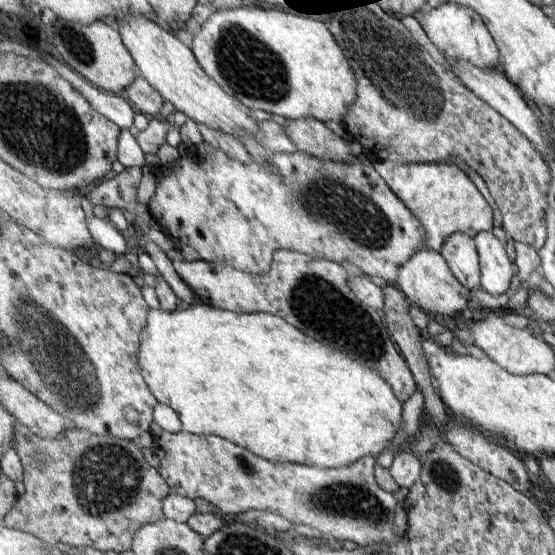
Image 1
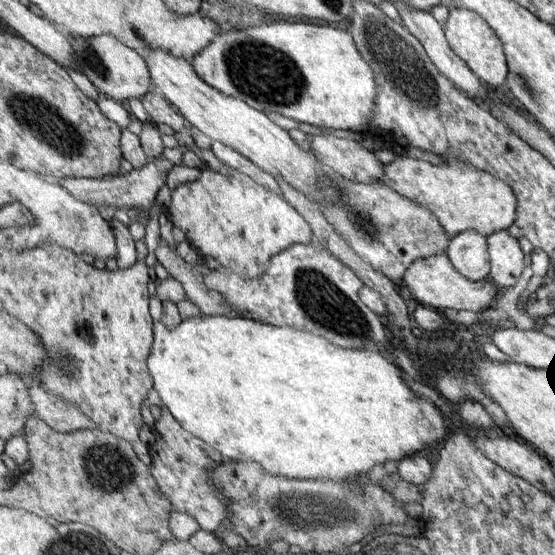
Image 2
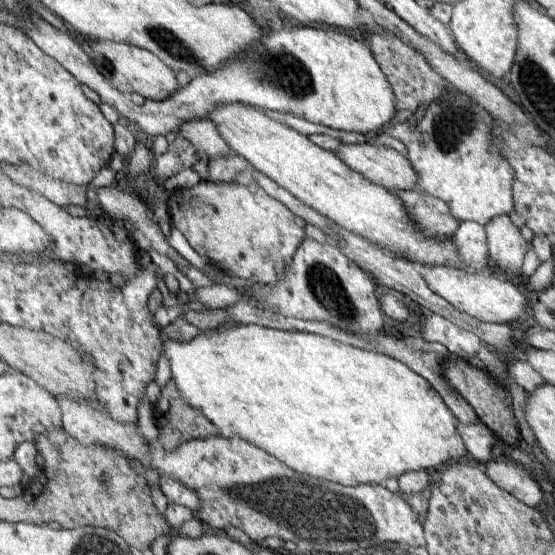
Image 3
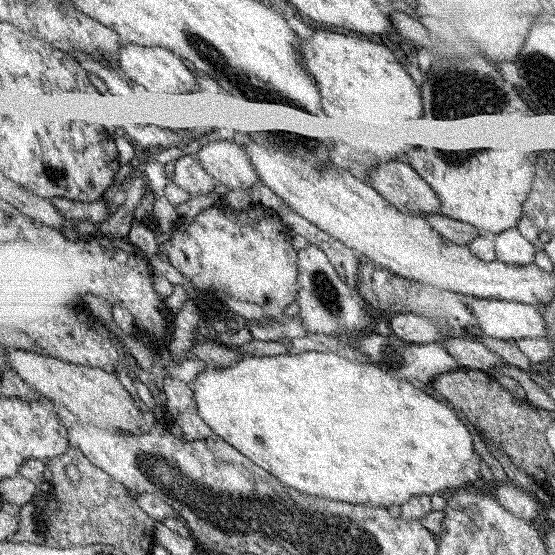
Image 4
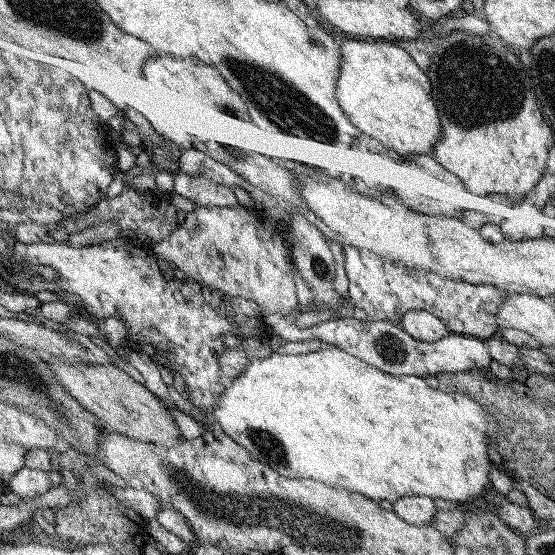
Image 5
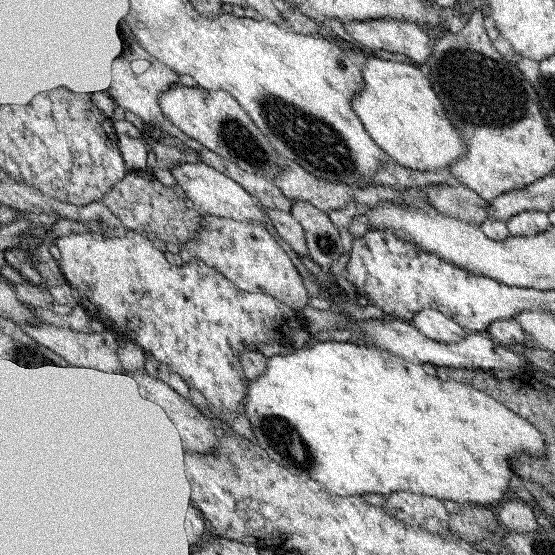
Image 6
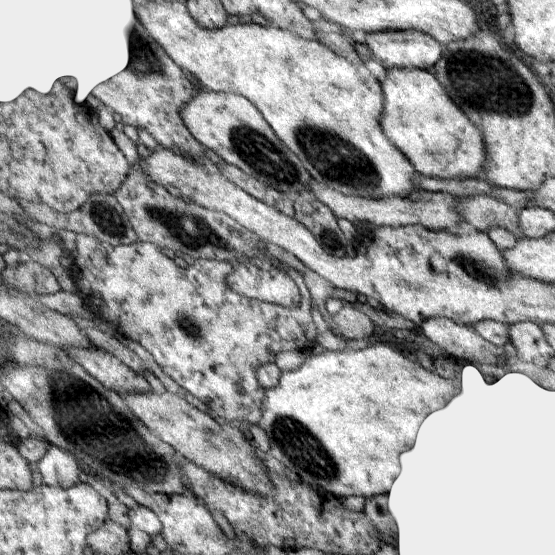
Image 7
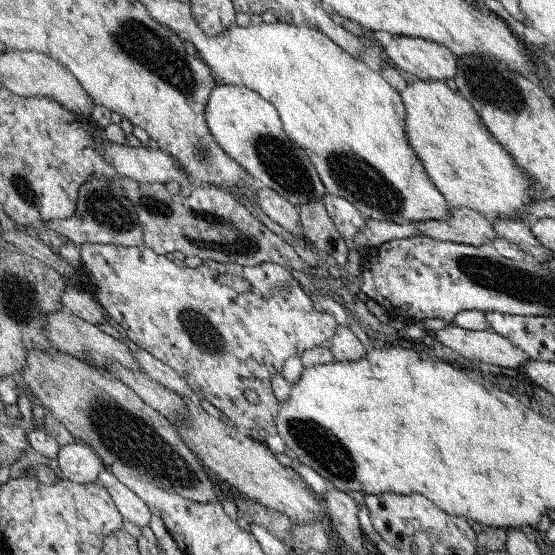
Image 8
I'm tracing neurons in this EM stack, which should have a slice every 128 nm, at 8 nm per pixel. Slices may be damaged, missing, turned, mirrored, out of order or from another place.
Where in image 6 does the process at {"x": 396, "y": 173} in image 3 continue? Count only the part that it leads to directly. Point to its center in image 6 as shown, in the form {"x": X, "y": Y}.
{"x": 460, "y": 202}

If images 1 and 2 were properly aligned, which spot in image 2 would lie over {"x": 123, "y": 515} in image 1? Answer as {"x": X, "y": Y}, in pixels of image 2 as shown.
{"x": 123, "y": 513}

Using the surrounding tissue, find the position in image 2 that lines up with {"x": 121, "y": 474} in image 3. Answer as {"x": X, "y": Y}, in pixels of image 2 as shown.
{"x": 119, "y": 477}

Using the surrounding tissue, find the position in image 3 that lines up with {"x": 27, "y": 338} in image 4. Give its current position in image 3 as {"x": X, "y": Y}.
{"x": 28, "y": 323}

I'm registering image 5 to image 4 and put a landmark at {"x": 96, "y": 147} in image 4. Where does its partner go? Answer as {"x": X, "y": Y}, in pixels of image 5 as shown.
{"x": 92, "y": 146}

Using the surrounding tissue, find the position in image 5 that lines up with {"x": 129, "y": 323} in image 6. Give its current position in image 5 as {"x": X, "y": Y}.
{"x": 125, "y": 334}

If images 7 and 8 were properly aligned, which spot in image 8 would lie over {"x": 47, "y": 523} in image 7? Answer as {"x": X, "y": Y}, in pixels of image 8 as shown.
{"x": 60, "y": 517}

